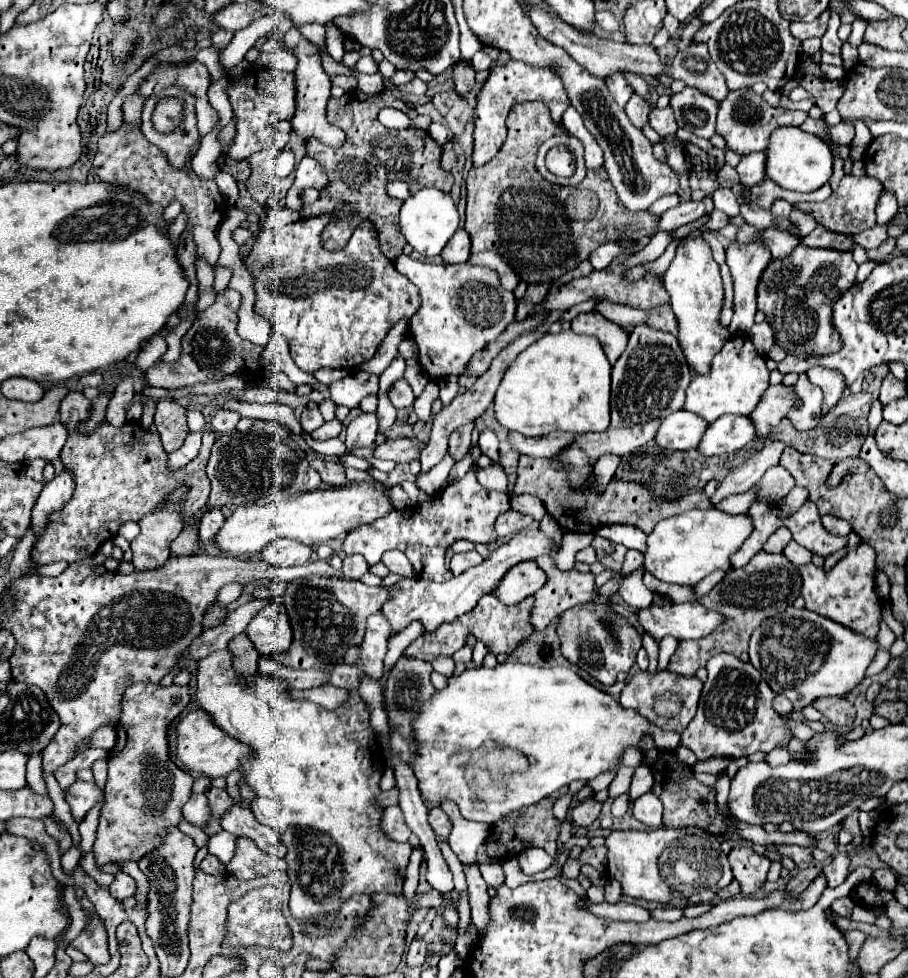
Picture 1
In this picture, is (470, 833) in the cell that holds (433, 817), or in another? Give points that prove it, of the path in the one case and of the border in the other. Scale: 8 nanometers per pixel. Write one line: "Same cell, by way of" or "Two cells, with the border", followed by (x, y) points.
Two cells, with the border (439, 805), (439, 807), (442, 808), (442, 810), (452, 819), (453, 822), (452, 833), (448, 836), (447, 839)

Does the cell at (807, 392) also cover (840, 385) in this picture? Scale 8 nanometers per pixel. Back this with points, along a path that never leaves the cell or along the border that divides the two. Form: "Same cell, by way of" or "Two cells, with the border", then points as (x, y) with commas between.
Two cells, with the border (805, 373), (807, 374), (807, 377), (810, 379), (810, 382), (813, 382), (816, 386), (819, 386), (819, 389), (823, 390), (823, 414)

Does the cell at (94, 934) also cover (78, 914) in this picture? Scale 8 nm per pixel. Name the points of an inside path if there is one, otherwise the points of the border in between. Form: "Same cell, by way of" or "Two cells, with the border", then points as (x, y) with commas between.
Two cells, with the border (71, 945), (71, 943), (86, 929), (86, 926), (89, 924), (89, 921), (91, 921), (92, 917)

